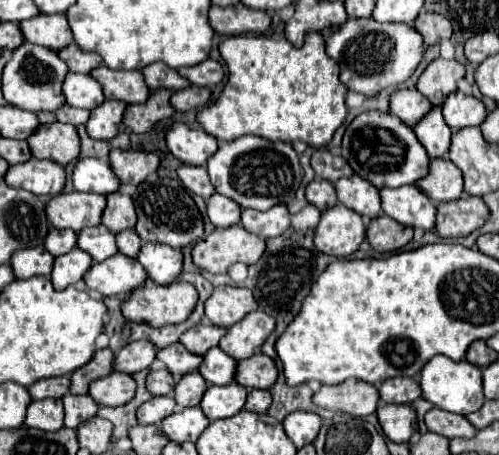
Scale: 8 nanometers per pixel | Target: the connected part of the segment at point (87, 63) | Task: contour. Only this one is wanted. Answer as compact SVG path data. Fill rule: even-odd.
M69 44L67 48L59 50L59 56L67 62L71 72L81 72L81 74L89 74L95 66L101 64L99 54L95 52L83 52L77 44Z

